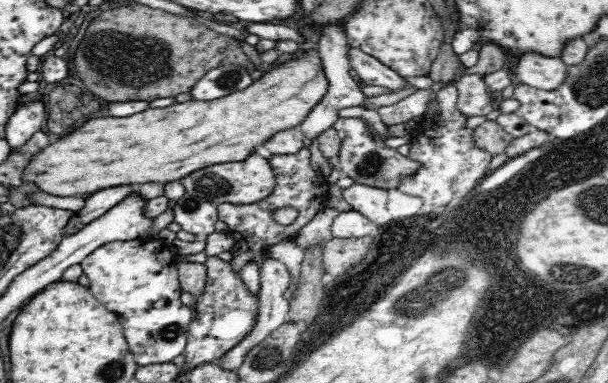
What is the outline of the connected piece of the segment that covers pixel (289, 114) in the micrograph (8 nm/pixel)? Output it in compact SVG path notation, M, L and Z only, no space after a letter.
M301 50L283 63L275 63L266 68L259 79L245 89L212 100L193 100L163 108L147 108L131 117L103 117L87 121L79 131L51 143L39 155L33 155L25 169L24 183L33 183L42 192L59 197L93 194L111 187L159 182L167 184L181 180L193 171L210 167L217 163L235 163L247 159L259 145L267 143L275 133L298 127L325 97L329 80L325 76L319 50Z

